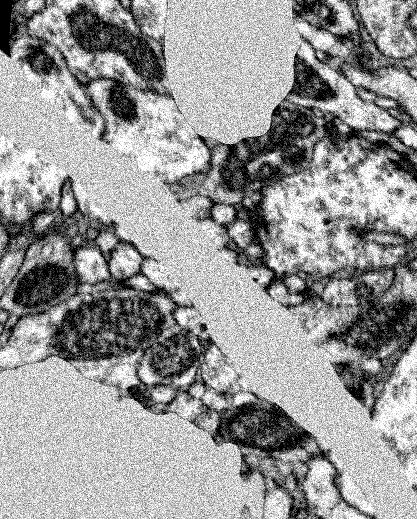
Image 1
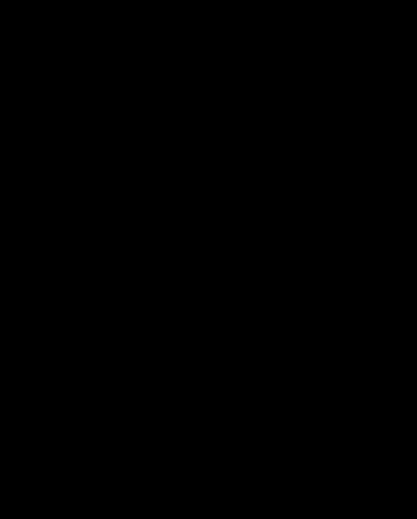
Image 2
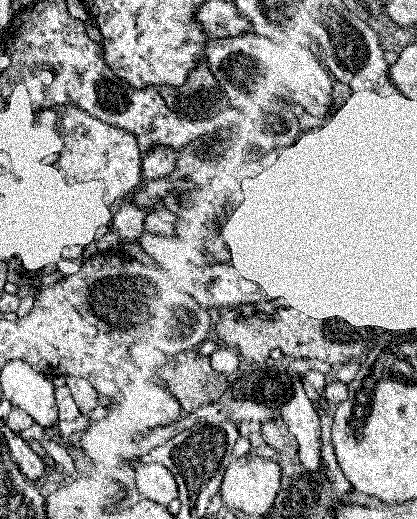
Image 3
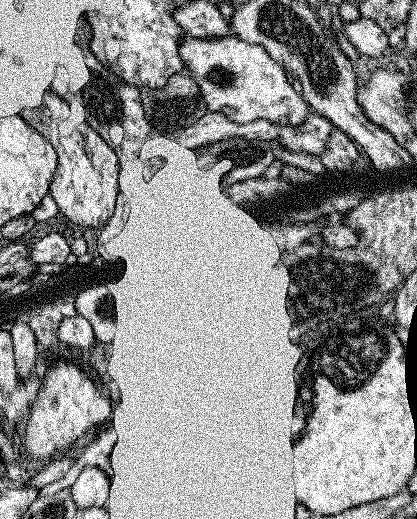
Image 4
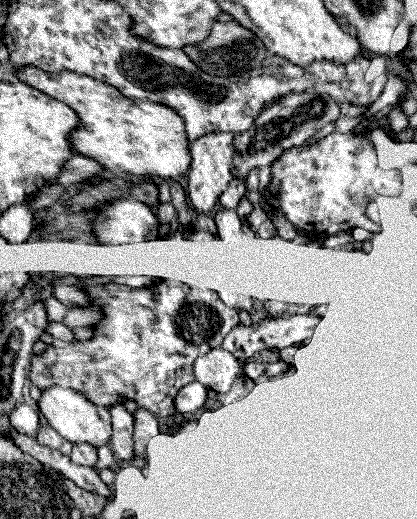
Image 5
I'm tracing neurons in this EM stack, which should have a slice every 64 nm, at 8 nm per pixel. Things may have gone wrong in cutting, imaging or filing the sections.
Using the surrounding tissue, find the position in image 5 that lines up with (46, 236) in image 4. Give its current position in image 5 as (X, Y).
(110, 208)

